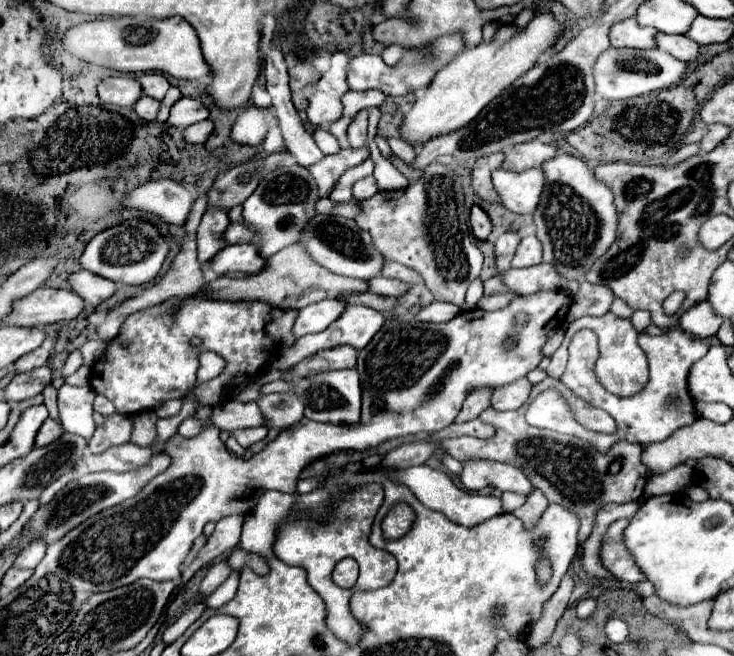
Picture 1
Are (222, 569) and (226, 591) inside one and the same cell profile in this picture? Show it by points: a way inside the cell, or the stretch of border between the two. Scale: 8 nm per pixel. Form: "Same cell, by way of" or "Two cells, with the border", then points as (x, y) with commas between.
Two cells, with the border (203, 598), (209, 597), (221, 584), (223, 584), (223, 582), (225, 582), (225, 580), (227, 580), (227, 578), (231, 575), (232, 569)

